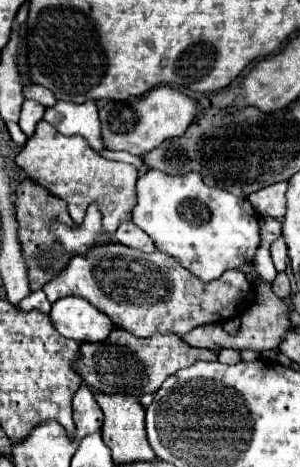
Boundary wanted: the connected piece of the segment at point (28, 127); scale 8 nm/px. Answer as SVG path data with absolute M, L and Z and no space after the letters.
M24 101L20 115L20 129L30 137L42 115L44 115L44 105L40 105L38 101Z

